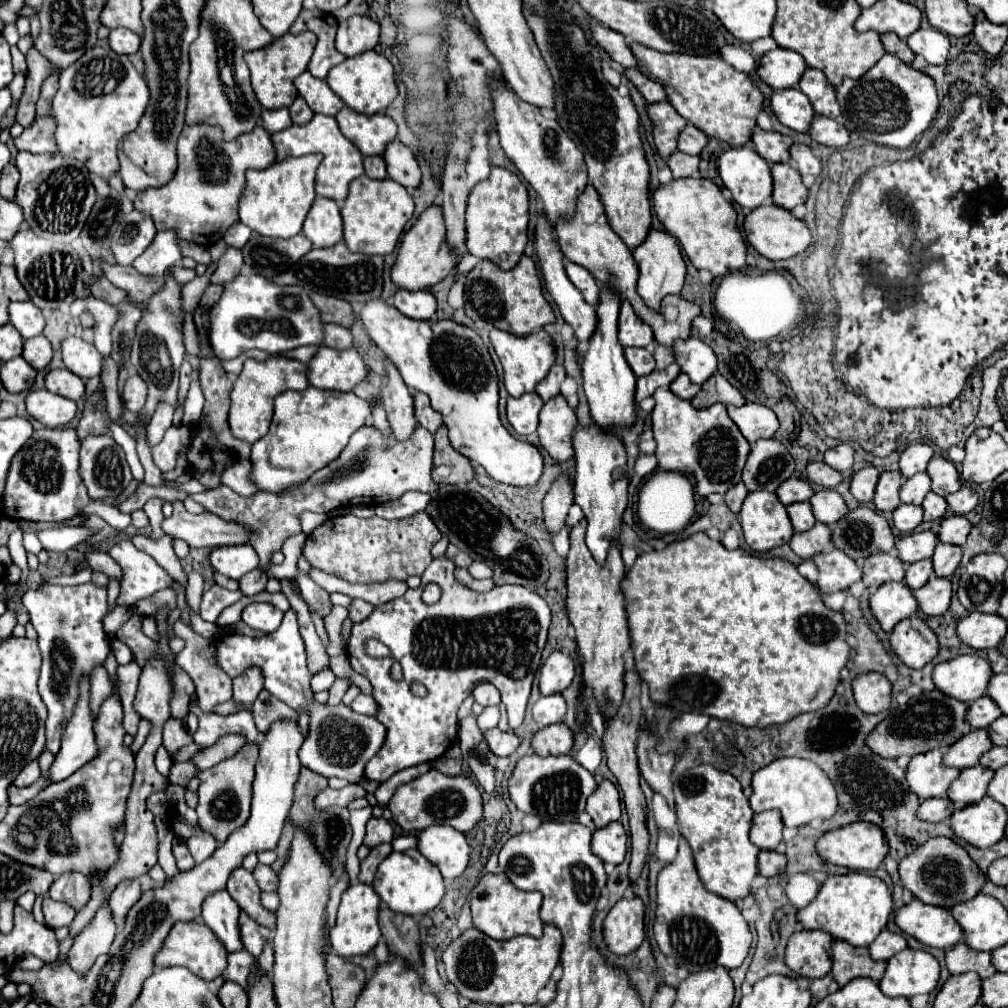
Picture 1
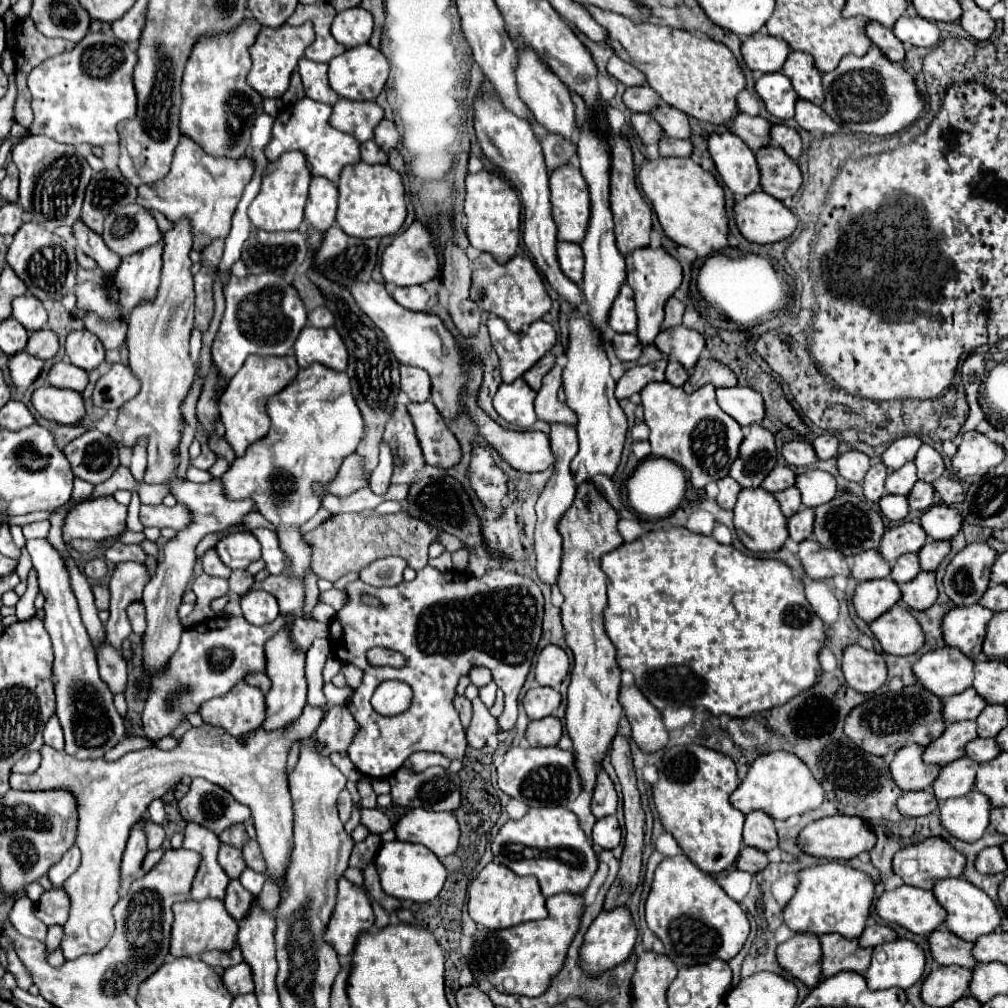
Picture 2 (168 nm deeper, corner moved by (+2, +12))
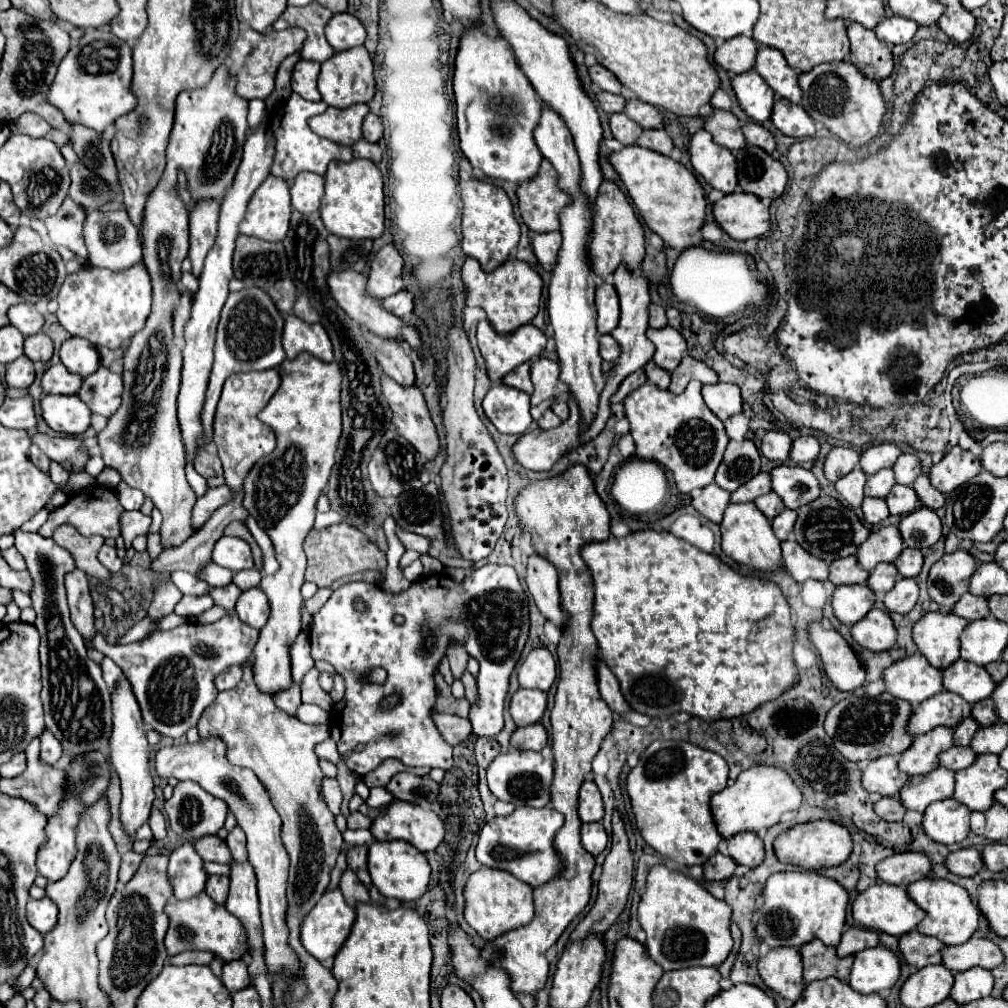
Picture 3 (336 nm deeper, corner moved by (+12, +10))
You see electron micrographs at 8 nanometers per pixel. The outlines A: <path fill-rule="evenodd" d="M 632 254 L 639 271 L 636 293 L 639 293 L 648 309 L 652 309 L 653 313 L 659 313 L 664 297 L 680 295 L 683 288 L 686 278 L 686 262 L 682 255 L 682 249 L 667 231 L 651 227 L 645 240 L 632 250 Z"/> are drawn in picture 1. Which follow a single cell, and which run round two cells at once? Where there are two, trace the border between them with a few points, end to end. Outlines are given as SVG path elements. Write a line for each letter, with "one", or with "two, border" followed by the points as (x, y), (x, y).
A: one

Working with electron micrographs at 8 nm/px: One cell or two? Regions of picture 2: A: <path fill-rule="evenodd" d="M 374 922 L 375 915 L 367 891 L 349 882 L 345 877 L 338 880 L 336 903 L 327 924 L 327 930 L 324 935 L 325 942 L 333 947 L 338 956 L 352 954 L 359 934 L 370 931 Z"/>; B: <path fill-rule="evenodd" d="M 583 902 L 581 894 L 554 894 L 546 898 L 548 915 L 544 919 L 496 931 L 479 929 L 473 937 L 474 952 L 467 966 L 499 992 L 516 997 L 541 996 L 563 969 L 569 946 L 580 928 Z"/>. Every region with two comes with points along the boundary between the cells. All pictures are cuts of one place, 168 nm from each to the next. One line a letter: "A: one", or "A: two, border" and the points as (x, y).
A: one
B: one

